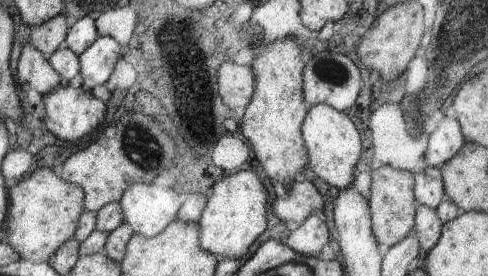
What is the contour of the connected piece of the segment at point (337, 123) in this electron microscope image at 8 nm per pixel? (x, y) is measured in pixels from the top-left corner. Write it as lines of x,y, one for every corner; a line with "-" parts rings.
316,104
310,108
310,116
302,120
302,140
308,156
306,166
314,172
314,176
324,180
324,184
336,188
338,192
350,188
352,170
360,154
360,136
350,118
338,110
332,110
326,104

